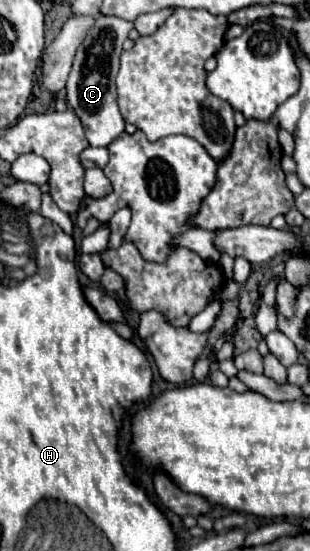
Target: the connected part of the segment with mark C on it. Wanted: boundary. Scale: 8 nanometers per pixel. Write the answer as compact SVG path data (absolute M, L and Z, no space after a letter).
M97 16L95 26L91 26L85 34L85 40L77 48L73 68L67 80L67 104L83 122L87 140L91 146L109 146L125 130L125 120L117 106L115 92L115 76L119 72L119 56L123 52L123 42L127 40L131 22L115 18L115 16Z

